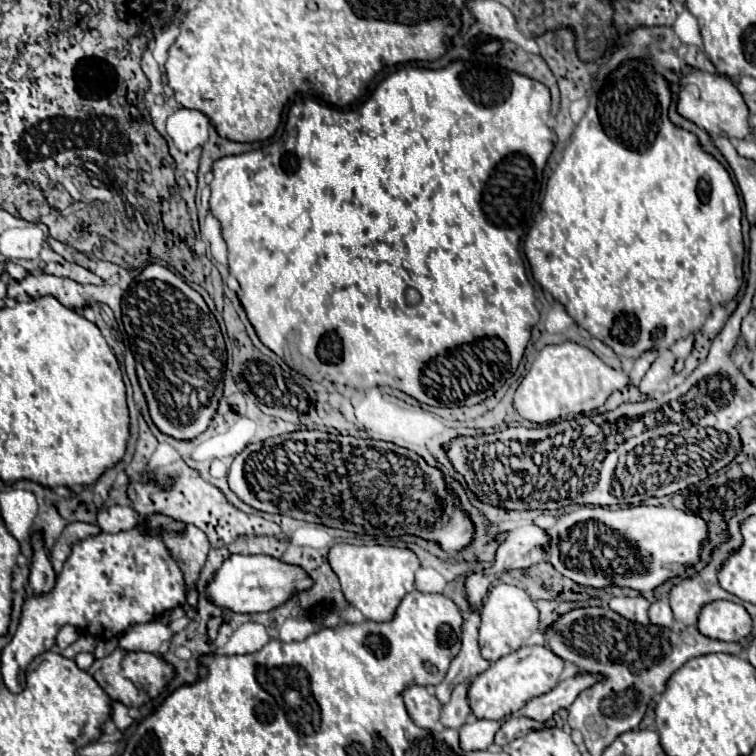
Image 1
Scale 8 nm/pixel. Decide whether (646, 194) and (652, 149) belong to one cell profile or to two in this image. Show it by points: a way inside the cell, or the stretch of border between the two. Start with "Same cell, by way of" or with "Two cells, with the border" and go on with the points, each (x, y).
Same cell, by way of (649, 172)

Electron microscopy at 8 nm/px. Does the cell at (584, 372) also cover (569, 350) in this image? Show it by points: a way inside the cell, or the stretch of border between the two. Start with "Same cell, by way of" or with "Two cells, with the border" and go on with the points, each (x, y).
Same cell, by way of (574, 361)

